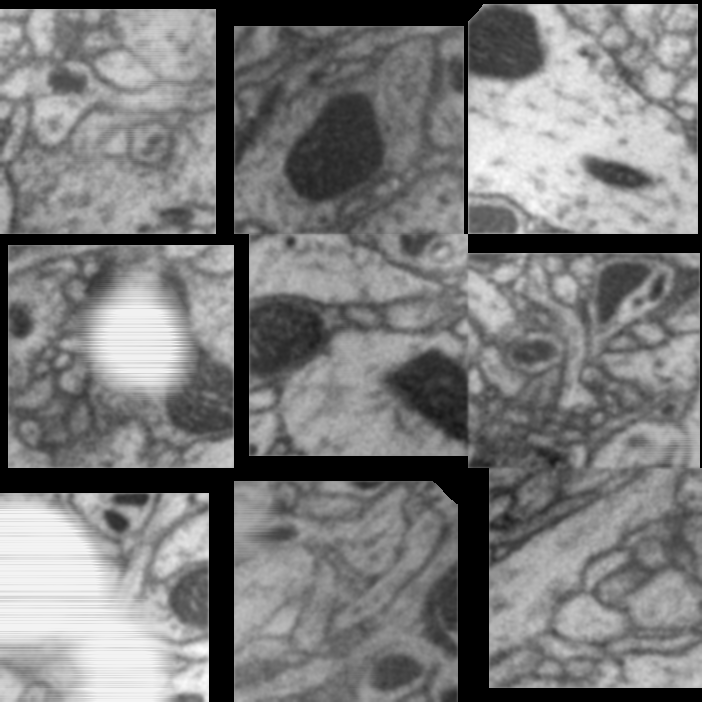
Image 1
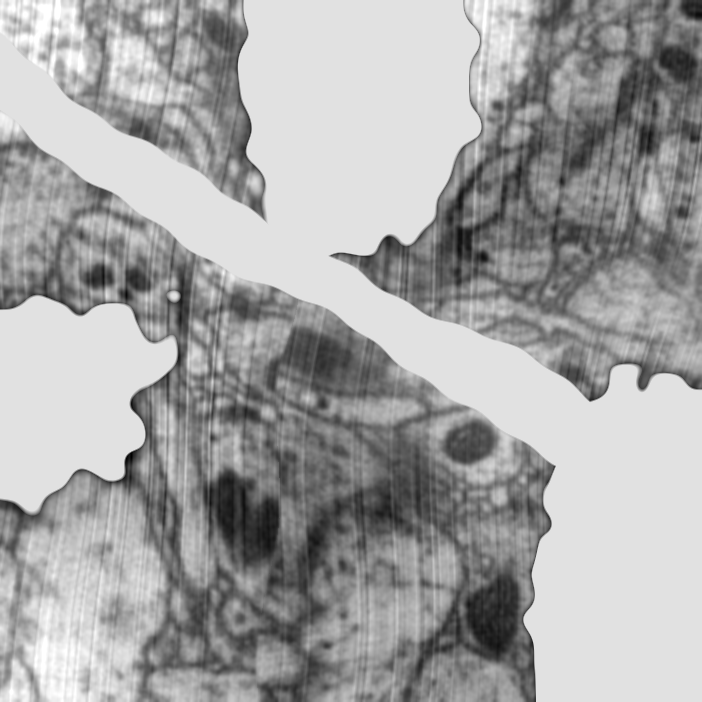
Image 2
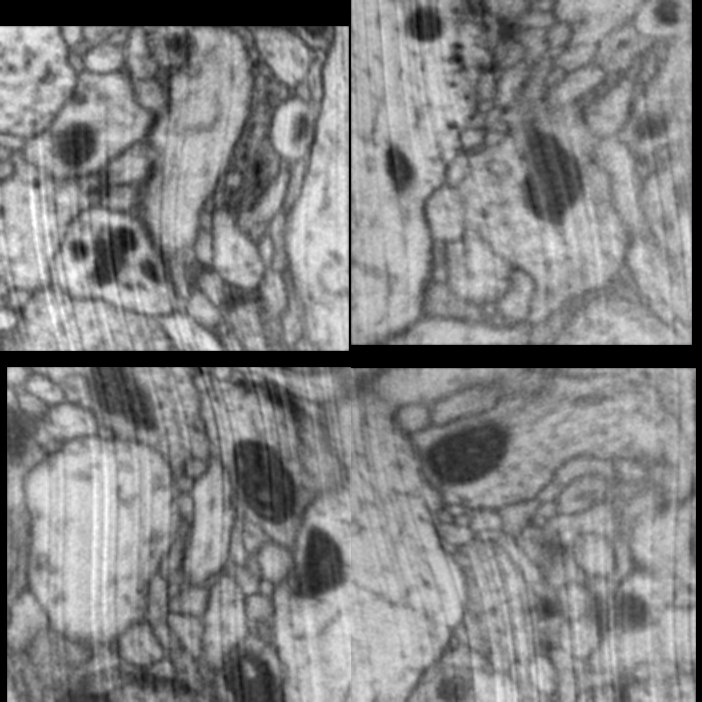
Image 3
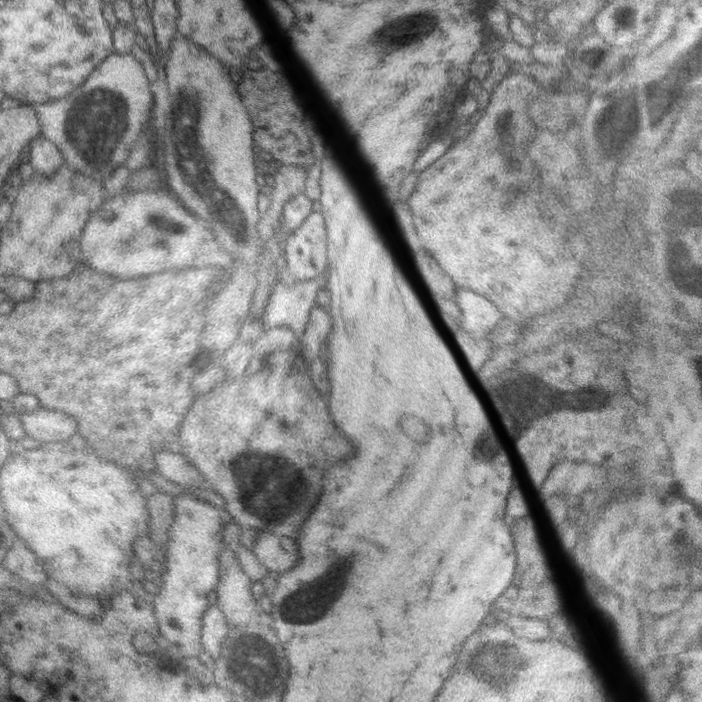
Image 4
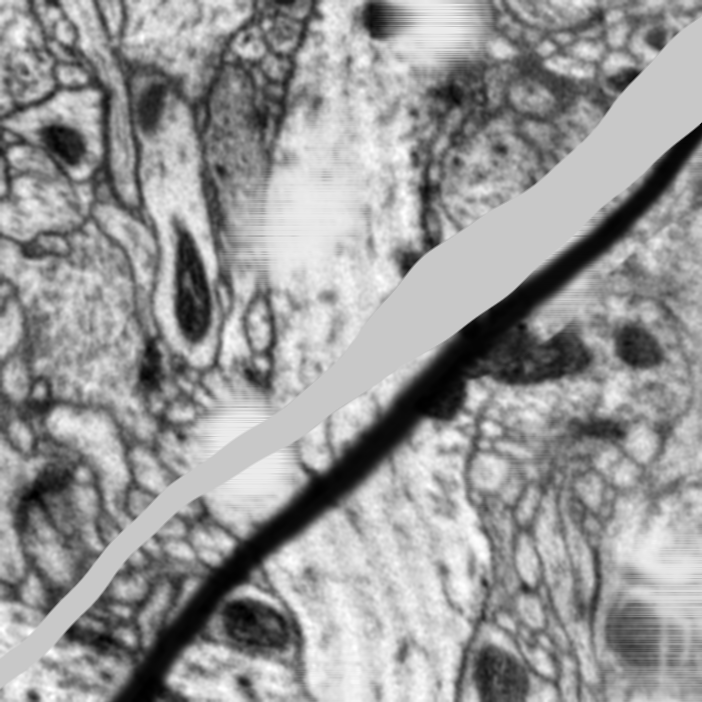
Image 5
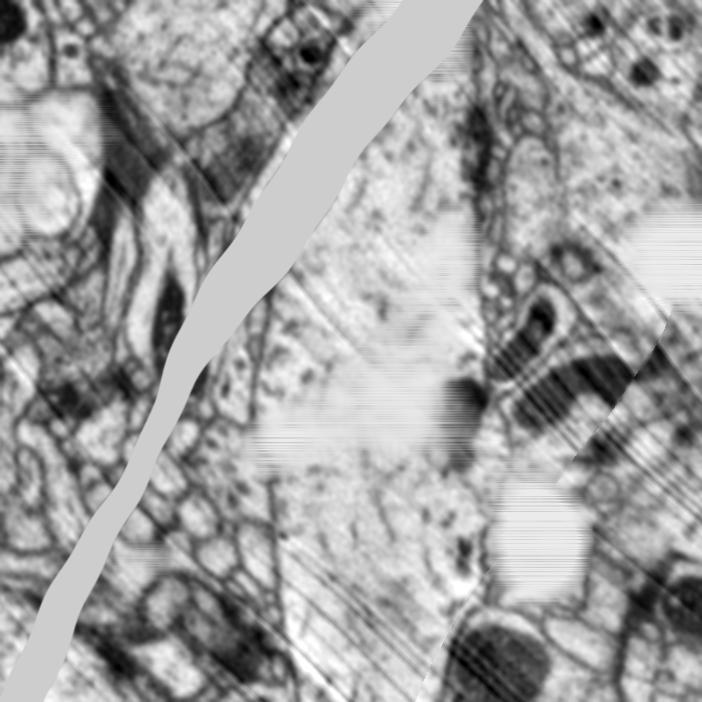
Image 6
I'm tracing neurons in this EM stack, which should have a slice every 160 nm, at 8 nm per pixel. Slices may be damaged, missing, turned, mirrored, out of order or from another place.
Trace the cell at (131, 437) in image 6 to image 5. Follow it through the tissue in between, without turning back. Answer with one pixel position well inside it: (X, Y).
(152, 476)

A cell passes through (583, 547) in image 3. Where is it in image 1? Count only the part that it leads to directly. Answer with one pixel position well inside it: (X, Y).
(228, 256)

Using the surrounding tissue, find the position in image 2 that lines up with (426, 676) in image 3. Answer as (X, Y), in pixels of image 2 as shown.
(439, 657)

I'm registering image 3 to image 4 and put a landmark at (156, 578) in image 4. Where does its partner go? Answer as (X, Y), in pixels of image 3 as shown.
(155, 589)

